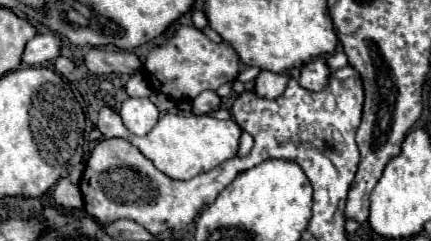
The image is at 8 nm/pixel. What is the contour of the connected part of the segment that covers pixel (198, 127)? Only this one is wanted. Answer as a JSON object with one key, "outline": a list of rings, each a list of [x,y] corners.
{"outline":[[[104,105],[98,113],[98,129],[104,137],[122,137],[130,141],[134,147],[138,147],[162,173],[166,173],[172,179],[192,179],[202,171],[212,171],[220,163],[236,157],[242,129],[236,121],[220,121],[212,115],[174,115],[164,113],[158,119],[158,125],[146,135],[146,137],[134,137],[124,127],[122,117],[108,105]]]}

